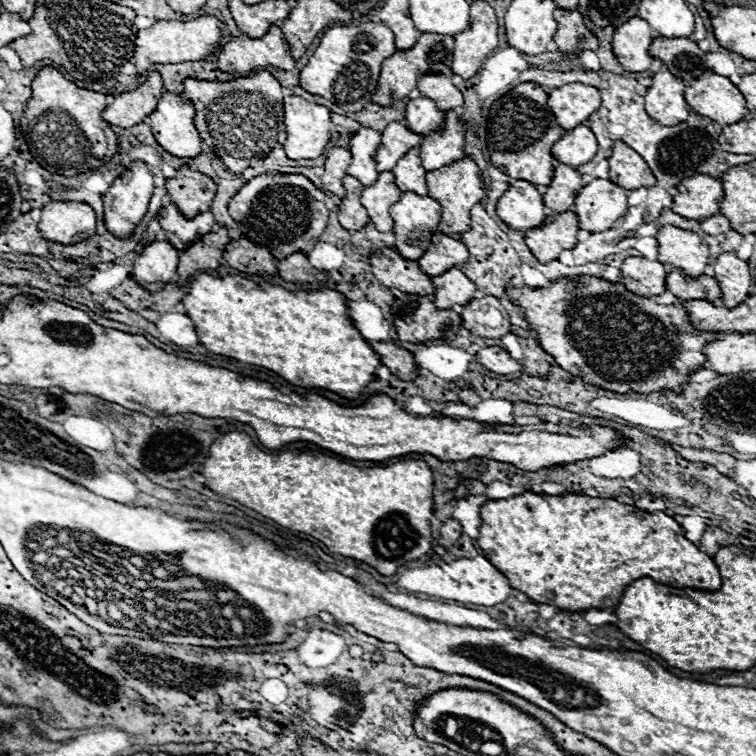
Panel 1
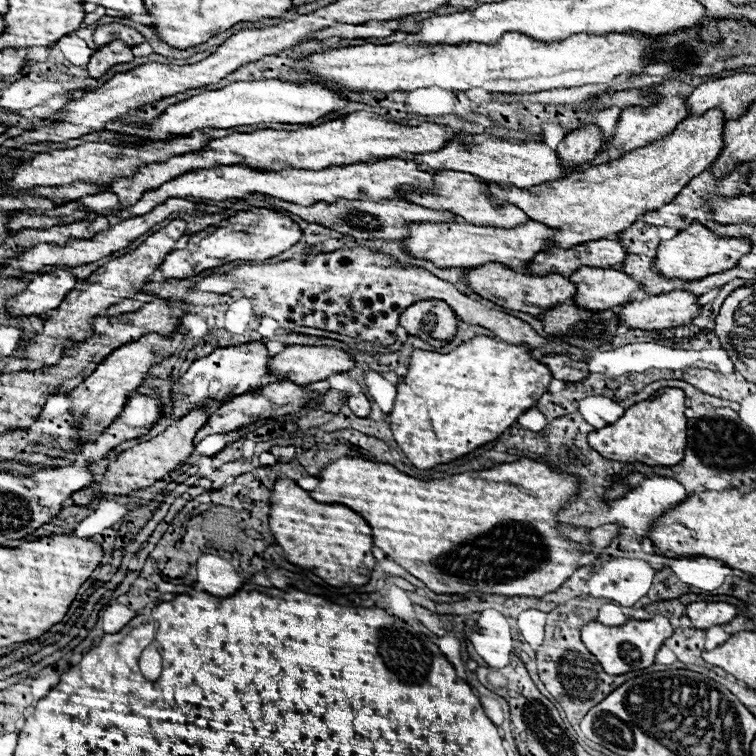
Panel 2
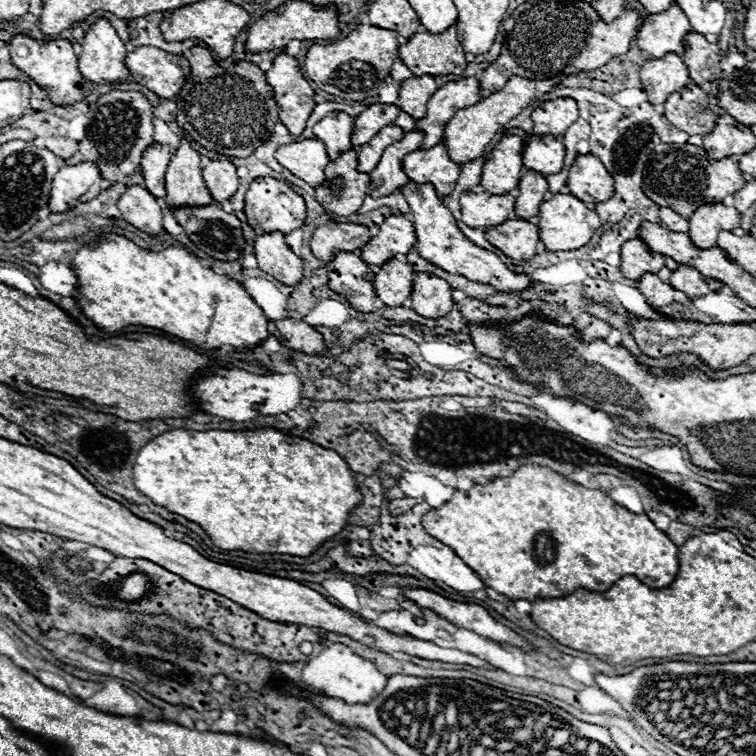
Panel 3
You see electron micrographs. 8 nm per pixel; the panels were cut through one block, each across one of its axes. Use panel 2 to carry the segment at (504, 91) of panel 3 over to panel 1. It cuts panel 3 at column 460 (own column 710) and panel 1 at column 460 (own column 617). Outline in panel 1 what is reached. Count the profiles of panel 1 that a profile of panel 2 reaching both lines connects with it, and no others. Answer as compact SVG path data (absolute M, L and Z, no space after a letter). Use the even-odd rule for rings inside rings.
M462 158L456 164L444 166L440 170L430 170L426 174L426 186L428 186L428 196L436 198L438 204L442 206L442 220L438 224L438 232L444 232L448 236L458 236L460 232L468 232L470 228L470 210L474 204L478 204L484 196L484 182L480 178L480 170L470 158Z

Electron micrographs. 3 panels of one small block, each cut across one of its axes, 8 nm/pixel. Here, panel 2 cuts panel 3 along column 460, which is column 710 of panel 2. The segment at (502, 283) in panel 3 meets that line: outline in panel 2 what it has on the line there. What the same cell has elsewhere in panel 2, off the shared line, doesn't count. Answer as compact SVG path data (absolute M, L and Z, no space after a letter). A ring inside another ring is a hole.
M690 224L686 230L680 230L672 240L660 242L656 252L656 272L660 272L666 280L700 280L724 270L730 270L738 264L738 260L750 252L750 242L742 238L718 238L702 224Z

